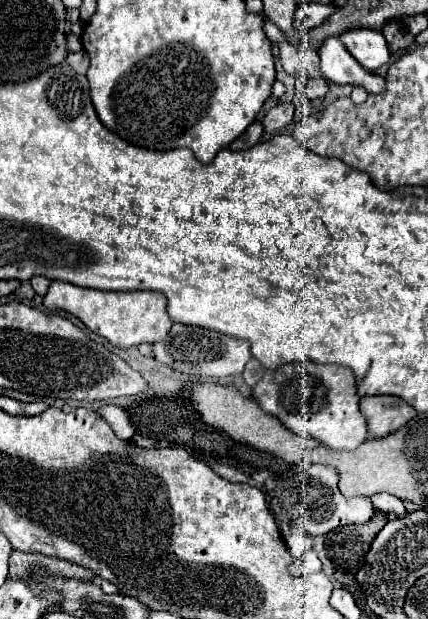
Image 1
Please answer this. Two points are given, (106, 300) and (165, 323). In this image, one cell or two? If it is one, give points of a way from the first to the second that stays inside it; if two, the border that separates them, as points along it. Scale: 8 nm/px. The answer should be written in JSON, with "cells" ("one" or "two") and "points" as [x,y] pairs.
{"cells":"one","points":[[139,320],[153,314]]}

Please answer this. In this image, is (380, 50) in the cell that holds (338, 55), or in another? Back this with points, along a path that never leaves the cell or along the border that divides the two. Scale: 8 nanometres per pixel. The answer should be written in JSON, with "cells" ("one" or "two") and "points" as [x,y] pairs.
{"cells":"two","points":[[338,37],[349,50],[349,53],[352,53],[353,57],[368,72],[372,72]]}

